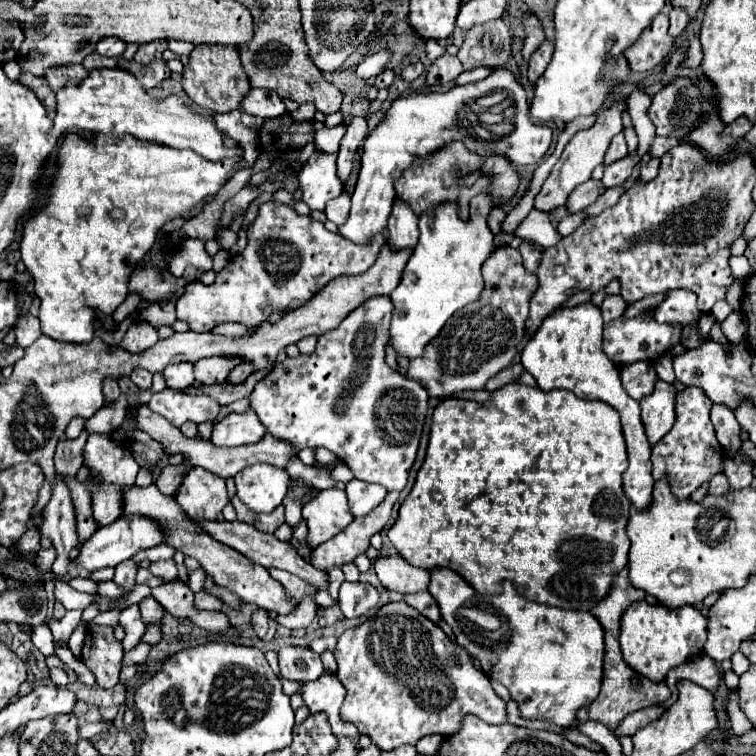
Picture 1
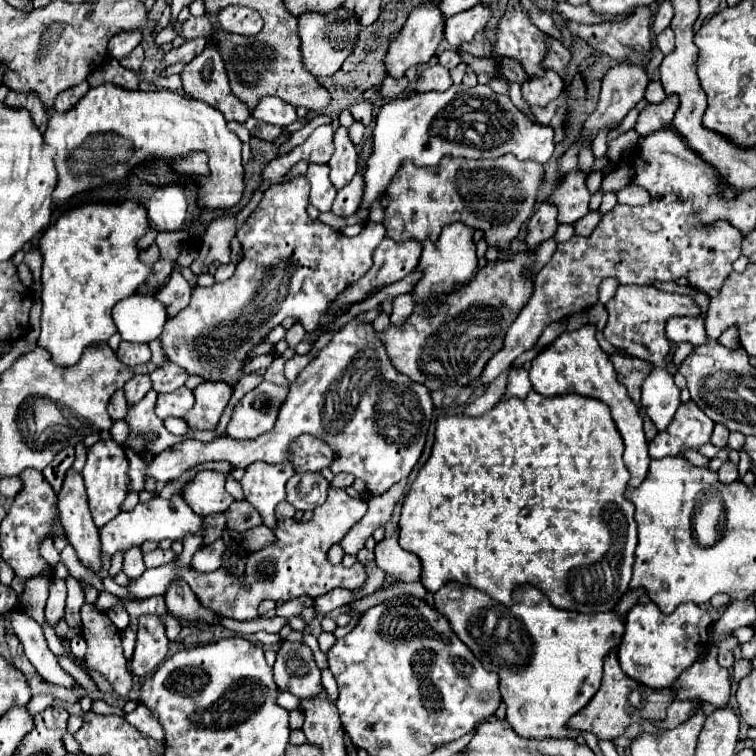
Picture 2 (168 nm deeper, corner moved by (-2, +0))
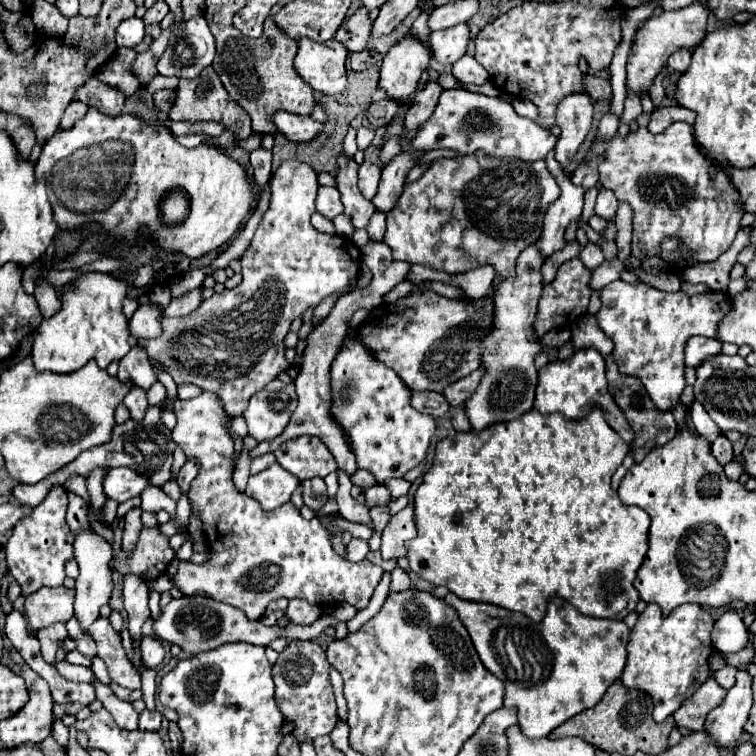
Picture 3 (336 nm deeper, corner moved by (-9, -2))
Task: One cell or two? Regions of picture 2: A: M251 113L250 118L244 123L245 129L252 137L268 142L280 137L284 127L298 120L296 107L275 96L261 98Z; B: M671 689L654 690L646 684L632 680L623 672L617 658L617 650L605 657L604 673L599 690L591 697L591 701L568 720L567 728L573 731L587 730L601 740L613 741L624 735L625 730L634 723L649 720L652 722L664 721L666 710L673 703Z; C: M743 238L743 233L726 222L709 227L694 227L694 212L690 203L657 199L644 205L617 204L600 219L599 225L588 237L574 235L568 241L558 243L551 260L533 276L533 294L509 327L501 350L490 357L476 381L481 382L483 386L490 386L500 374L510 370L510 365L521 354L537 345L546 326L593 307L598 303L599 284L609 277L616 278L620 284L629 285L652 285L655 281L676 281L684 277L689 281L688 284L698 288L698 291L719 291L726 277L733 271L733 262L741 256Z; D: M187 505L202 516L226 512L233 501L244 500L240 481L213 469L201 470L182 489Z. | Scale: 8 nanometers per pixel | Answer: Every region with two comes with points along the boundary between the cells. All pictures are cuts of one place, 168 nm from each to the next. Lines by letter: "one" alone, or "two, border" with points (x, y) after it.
A: two, border (251, 115), (267, 123), (283, 127)
B: one
C: one
D: two, border (226, 475), (224, 488), (234, 500)

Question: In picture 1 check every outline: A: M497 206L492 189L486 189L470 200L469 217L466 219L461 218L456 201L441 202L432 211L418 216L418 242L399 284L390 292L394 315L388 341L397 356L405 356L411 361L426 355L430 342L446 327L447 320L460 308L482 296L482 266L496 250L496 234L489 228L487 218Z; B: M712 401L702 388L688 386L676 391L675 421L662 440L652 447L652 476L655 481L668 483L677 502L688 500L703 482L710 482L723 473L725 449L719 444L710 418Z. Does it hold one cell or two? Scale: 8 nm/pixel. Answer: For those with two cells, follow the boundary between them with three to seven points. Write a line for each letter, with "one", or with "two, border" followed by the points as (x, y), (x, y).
A: one
B: one

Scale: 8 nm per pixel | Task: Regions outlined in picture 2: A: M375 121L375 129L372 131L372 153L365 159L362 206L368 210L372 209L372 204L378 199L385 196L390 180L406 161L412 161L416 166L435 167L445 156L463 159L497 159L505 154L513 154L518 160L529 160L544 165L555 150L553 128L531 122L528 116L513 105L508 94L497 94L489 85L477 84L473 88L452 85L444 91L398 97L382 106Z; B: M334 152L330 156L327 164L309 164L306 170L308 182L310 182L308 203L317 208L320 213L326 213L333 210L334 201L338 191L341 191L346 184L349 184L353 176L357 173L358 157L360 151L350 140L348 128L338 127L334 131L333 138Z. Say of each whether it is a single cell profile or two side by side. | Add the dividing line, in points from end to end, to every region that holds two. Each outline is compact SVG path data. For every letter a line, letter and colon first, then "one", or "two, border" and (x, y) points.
A: one
B: two, border (327, 163), (330, 182), (338, 190)

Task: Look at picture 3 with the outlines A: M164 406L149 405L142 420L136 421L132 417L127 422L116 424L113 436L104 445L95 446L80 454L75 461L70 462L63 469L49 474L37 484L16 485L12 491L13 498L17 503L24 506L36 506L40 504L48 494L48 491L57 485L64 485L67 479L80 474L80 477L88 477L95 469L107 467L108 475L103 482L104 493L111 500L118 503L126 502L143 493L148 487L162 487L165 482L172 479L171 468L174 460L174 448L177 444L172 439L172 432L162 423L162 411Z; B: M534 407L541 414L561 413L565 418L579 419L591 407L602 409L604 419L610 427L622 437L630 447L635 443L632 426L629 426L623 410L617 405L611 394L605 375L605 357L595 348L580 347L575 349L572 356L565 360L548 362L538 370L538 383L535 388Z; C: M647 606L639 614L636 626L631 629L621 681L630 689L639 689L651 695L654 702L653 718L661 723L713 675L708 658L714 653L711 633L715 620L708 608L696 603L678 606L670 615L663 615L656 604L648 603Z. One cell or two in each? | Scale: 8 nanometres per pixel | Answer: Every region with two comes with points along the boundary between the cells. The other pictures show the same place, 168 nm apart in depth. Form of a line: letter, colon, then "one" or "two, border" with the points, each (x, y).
A: two, border (109, 469), (117, 466), (126, 466), (142, 473), (152, 485)
B: one
C: one

